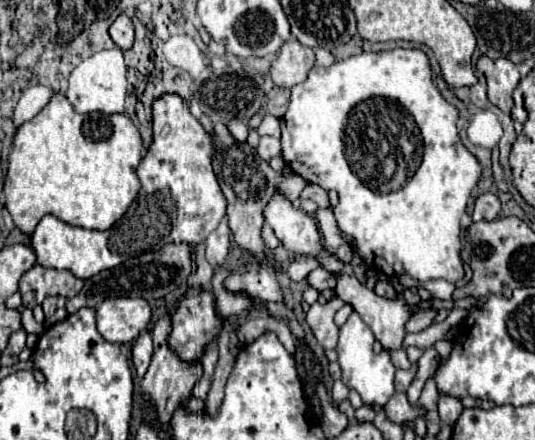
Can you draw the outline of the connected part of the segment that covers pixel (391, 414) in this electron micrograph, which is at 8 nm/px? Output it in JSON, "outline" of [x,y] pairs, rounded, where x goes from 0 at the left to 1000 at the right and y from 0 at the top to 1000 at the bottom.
{"outline":[[[748,889],[729,907],[729,916],[718,920],[718,934],[729,957],[774,957],[785,943],[781,934],[789,934],[789,948],[796,948],[796,934],[789,925],[766,925],[755,893]]]}

